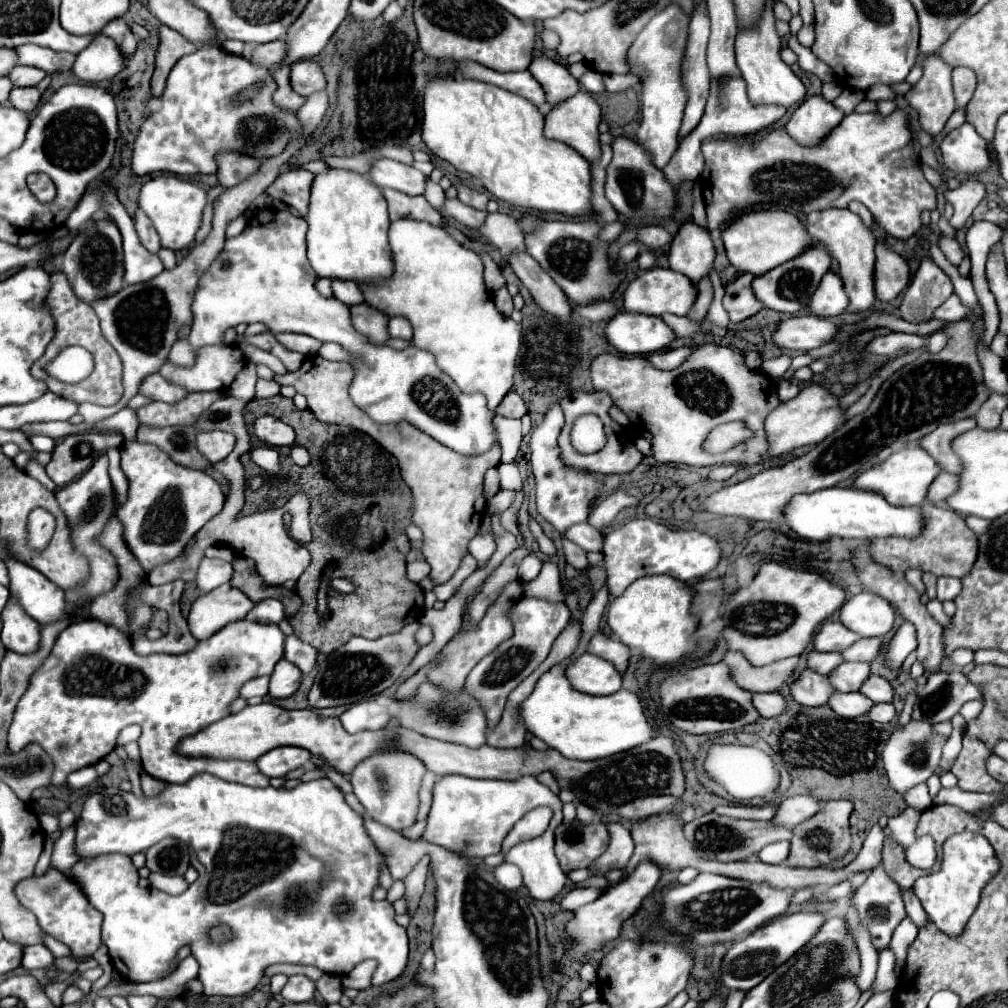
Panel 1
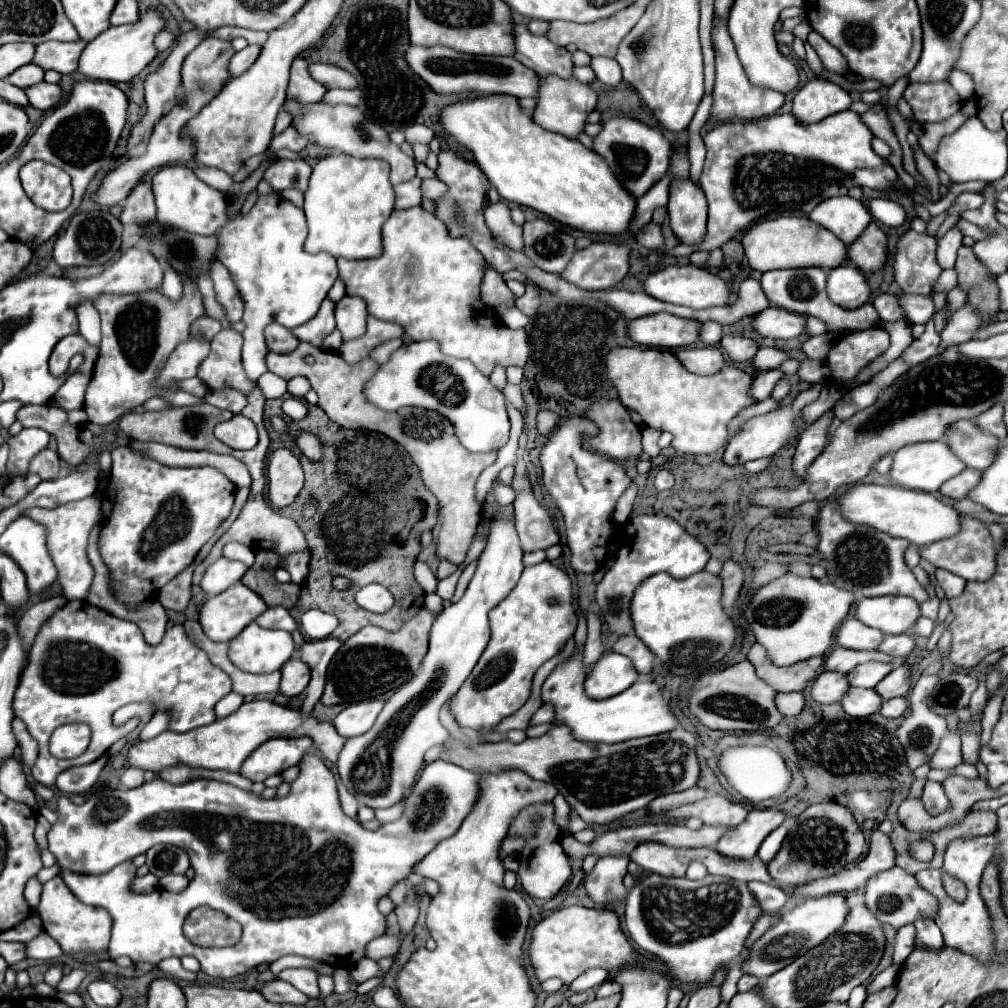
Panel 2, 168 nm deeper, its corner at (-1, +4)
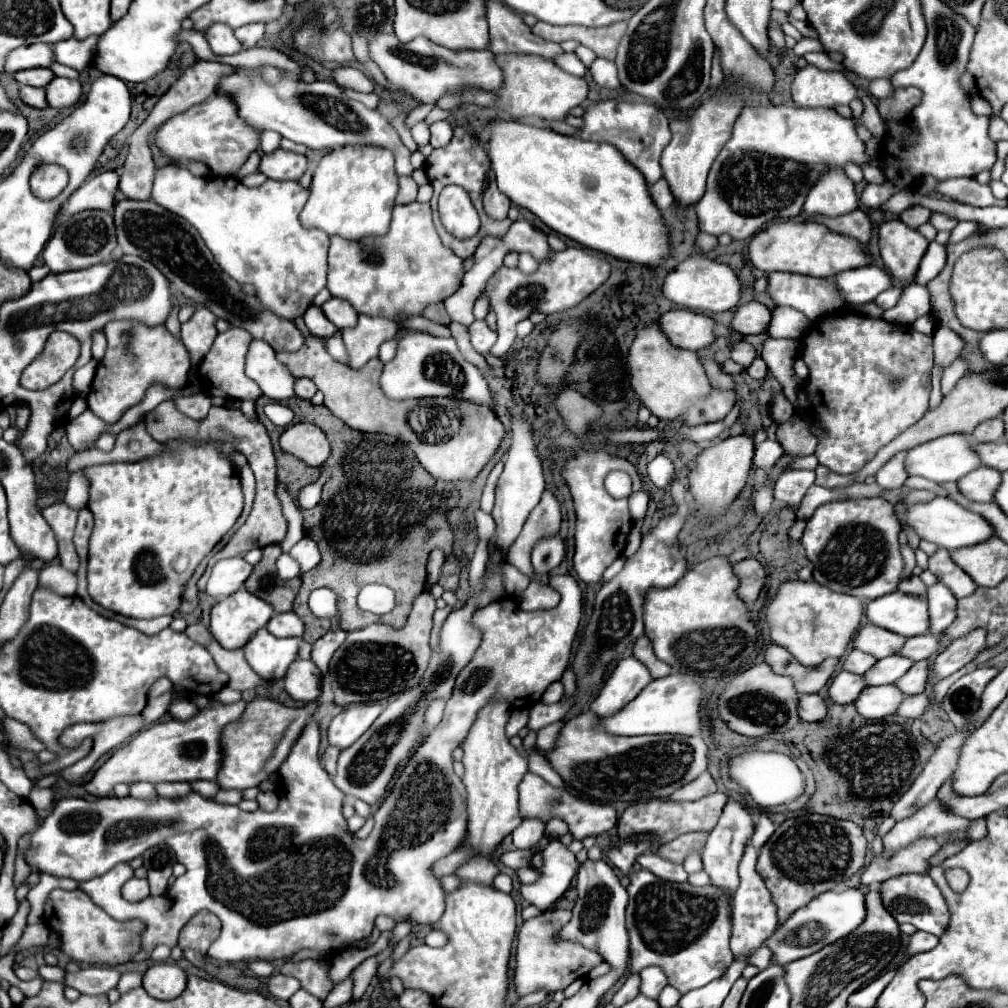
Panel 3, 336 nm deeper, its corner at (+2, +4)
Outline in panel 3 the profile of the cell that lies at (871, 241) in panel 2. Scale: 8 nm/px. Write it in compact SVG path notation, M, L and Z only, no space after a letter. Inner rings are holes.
M854 210L846 216L838 216L834 220L822 220L822 218L812 218L812 220L828 226L836 234L850 236L850 238L858 240L862 246L868 246L868 242L872 238L872 224L870 224L866 212L862 212L862 210Z

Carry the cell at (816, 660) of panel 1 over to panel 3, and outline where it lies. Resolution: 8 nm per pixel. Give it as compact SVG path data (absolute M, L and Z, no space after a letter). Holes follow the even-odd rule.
M850 650L844 660L842 660L842 670L846 672L854 672L854 674L864 674L868 668L872 668L876 664L876 658L866 654L866 652L858 652L858 650Z

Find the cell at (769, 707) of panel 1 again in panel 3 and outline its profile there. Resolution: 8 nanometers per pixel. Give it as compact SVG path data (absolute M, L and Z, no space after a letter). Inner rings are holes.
M802 694L798 698L798 716L806 722L818 722L826 716L826 702L818 694Z

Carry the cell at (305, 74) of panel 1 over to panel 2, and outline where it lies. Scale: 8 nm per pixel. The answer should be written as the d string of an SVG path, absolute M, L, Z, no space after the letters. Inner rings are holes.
M311 64L309 72L317 82L325 84L327 88L357 88L357 78L351 72L345 72L343 68L337 68L333 64Z

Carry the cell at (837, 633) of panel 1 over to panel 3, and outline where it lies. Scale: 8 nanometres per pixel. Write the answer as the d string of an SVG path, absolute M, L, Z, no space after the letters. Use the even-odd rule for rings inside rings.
M872 624L860 626L854 636L854 648L868 652L874 658L884 658L884 654L890 654L890 656L896 654L904 642L906 642L904 636L898 636L890 630L884 630L884 628L872 626Z

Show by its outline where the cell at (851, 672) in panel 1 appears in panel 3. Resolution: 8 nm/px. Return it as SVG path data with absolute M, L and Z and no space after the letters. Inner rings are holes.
M888 656L882 658L874 664L874 668L870 668L868 672L862 674L862 678L866 680L868 686L878 686L878 684L892 684L894 680L898 680L900 676L904 676L904 672L910 670L914 662L902 656Z

